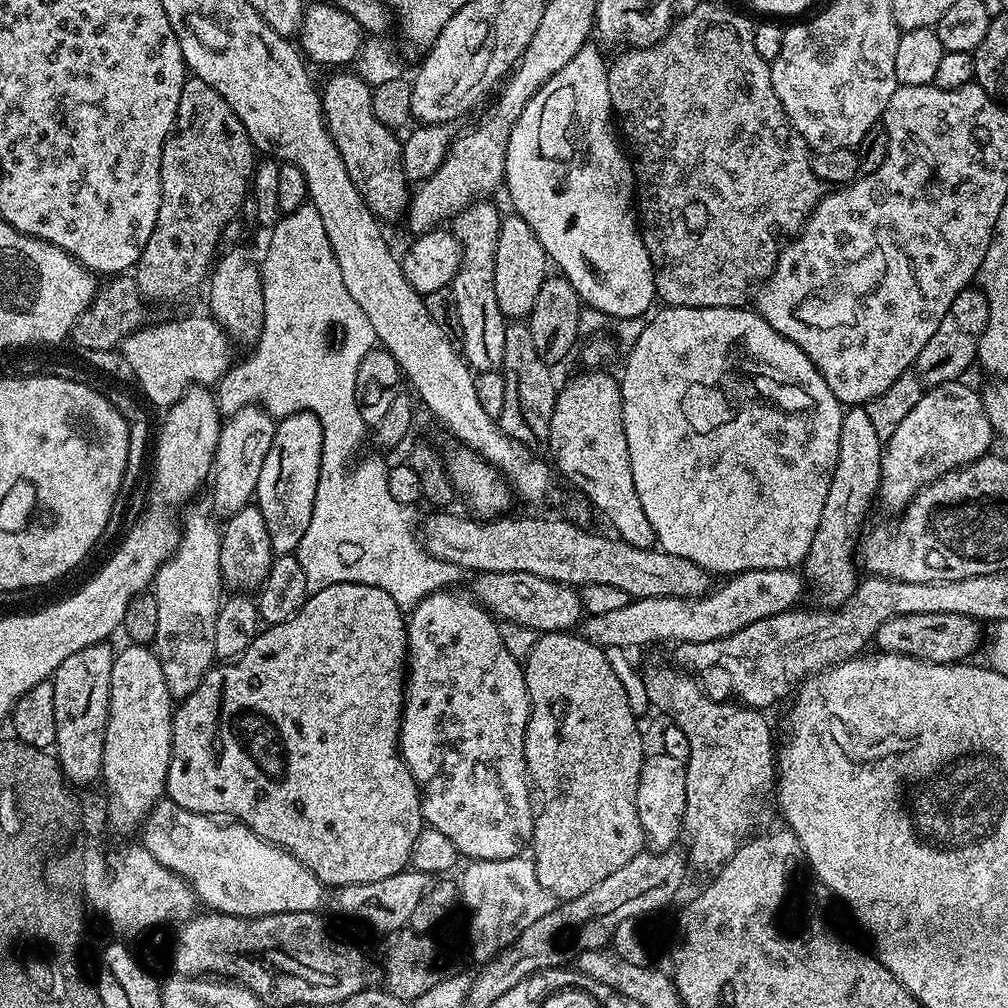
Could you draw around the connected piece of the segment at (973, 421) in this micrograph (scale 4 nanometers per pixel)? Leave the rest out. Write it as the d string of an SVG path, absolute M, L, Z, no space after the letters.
M964 382L940 384L937 388L928 388L923 398L906 414L902 426L894 430L894 434L886 441L884 457L880 463L880 490L879 499L884 499L892 508L903 510L907 508L917 492L928 484L935 483L949 472L963 468L966 464L973 464L989 451L994 441L994 433L990 426L990 418L986 418L984 404L980 401L980 392L977 389L967 388Z

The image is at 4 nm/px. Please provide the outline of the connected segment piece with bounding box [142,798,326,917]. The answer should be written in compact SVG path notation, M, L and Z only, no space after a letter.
M161 798L149 813L142 825L143 848L149 851L170 871L188 884L195 899L201 900L211 911L240 917L255 917L287 912L315 912L324 900L325 885L298 858L294 858L284 848L261 838L245 824L239 822L221 822L219 819L204 816L200 812L191 812L174 801Z

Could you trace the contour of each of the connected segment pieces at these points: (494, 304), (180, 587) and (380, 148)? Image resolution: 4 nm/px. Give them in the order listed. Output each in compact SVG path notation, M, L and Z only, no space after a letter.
M476 202L455 217L450 224L450 231L460 243L462 250L462 262L458 274L452 279L450 295L457 306L458 321L461 323L462 355L468 367L477 373L497 371L504 362L506 317L502 314L502 310L498 310L498 298L494 298L494 254L498 246L498 230L501 219L501 209L495 203Z
M189 507L182 516L182 535L176 551L158 570L154 581L154 595L158 602L158 634L154 651L162 662L162 674L173 701L185 700L202 682L216 660L214 650L214 622L218 622L218 610L222 599L222 579L219 566L221 529L212 521L211 511Z
M340 70L337 76L332 76L322 84L322 103L324 105L324 123L328 126L328 133L338 146L338 154L342 154L342 162L346 162L346 174L350 174L350 182L364 199L364 205L381 221L396 220L405 215L410 203L410 181L404 177L404 167L400 157L402 140L393 129L382 126L378 118L374 118L372 105L372 88L359 75Z

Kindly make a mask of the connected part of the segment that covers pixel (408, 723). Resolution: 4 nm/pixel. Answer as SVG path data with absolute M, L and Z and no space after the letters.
M456 590L432 592L407 617L408 659L406 661L406 687L404 689L404 715L400 721L400 756L406 762L412 777L420 788L420 809L425 825L440 830L450 842L454 842L461 857L473 860L501 860L521 855L529 847L534 823L534 792L528 779L528 767L524 757L524 735L528 729L528 691L524 681L521 661L510 658L506 646L502 646L500 624L471 595L463 596Z

